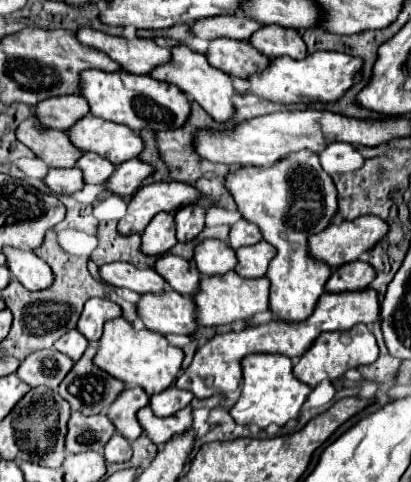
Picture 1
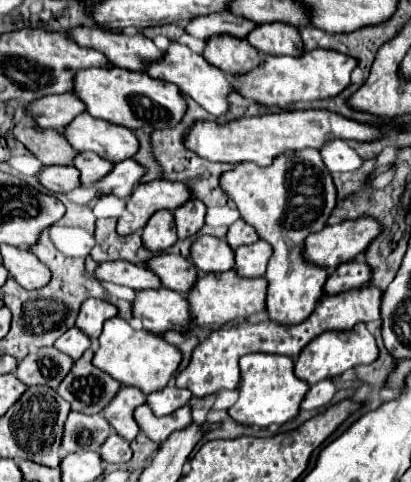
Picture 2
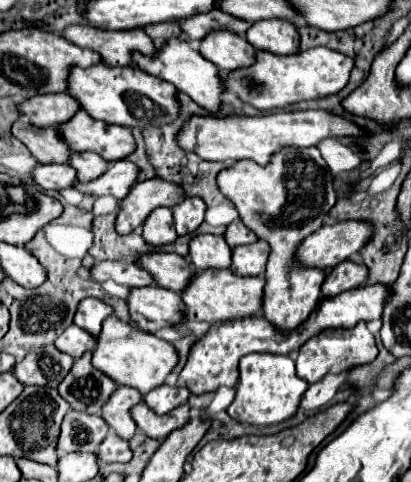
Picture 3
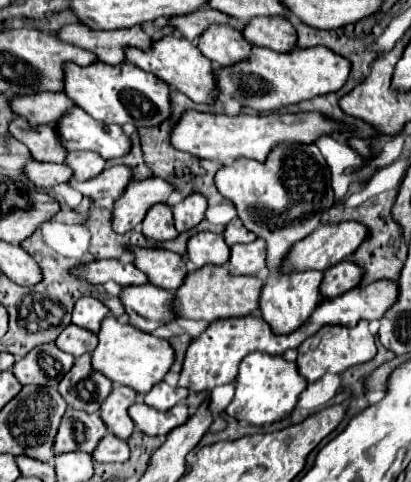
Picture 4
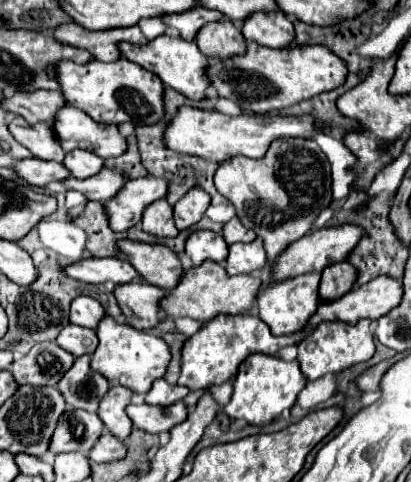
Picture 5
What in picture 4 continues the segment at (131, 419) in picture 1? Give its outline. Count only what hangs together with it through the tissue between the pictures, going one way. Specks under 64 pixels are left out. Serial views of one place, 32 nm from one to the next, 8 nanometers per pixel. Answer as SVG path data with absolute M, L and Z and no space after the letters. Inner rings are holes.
M114 384L108 398L100 404L100 418L104 420L108 430L122 440L126 440L134 432L134 422L126 412L128 406L134 402L134 398L136 392L132 392L132 388Z

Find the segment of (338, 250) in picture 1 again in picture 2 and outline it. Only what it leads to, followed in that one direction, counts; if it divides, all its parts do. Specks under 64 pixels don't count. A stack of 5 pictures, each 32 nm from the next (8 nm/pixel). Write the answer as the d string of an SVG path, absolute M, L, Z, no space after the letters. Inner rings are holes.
M358 218L358 220L344 220L340 224L328 224L324 226L320 232L310 234L304 242L304 250L302 256L306 262L310 264L318 264L322 268L334 270L338 264L354 260L358 254L362 254L364 248L368 248L368 244L374 240L374 236L380 234L380 224L376 224L376 220L372 218Z

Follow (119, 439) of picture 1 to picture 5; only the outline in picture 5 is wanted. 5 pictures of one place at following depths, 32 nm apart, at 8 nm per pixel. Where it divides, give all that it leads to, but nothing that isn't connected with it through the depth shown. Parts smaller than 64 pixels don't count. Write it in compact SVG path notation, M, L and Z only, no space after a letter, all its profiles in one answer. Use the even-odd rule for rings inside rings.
M104 432L96 444L92 446L92 450L88 452L88 460L90 462L110 462L110 460L118 460L126 454L124 444L114 438L110 432Z

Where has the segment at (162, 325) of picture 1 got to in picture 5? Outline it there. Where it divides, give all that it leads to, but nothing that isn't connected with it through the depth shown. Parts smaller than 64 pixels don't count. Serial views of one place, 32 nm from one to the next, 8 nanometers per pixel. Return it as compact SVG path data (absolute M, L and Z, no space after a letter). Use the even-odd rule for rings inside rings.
M126 282L118 284L112 294L128 326L138 330L150 330L158 324L160 308L156 308L156 300L164 296L164 290L148 282Z

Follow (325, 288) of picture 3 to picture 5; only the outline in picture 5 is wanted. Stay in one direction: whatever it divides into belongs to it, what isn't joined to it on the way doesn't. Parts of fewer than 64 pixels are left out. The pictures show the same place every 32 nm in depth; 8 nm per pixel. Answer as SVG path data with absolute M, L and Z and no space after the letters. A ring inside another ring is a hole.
M346 260L324 268L320 280L320 298L322 300L342 298L344 292L350 292L354 280L356 280L356 270Z

